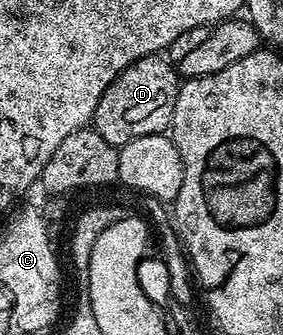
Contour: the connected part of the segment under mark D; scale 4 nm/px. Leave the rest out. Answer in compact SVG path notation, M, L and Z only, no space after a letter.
M147 55L130 65L102 93L98 109L92 114L94 129L110 145L125 147L134 137L146 137L167 132L172 126L174 101L180 92L181 76L167 58Z

